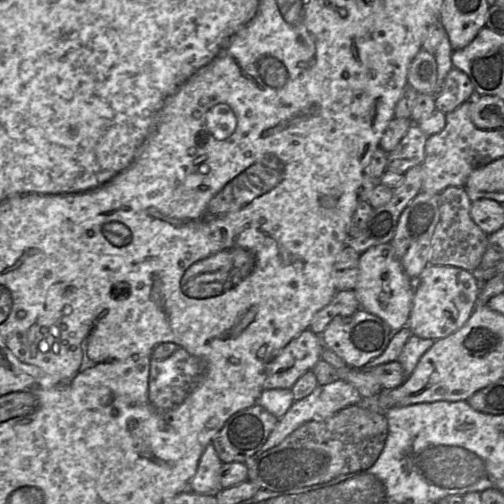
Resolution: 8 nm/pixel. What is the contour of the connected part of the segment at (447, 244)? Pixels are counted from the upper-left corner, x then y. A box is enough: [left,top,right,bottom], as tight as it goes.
[430,187,488,271]

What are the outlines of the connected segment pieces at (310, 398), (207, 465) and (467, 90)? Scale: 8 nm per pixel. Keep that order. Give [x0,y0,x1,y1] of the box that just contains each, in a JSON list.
[[254,379,362,455],[188,443,222,494],[435,67,474,114]]

